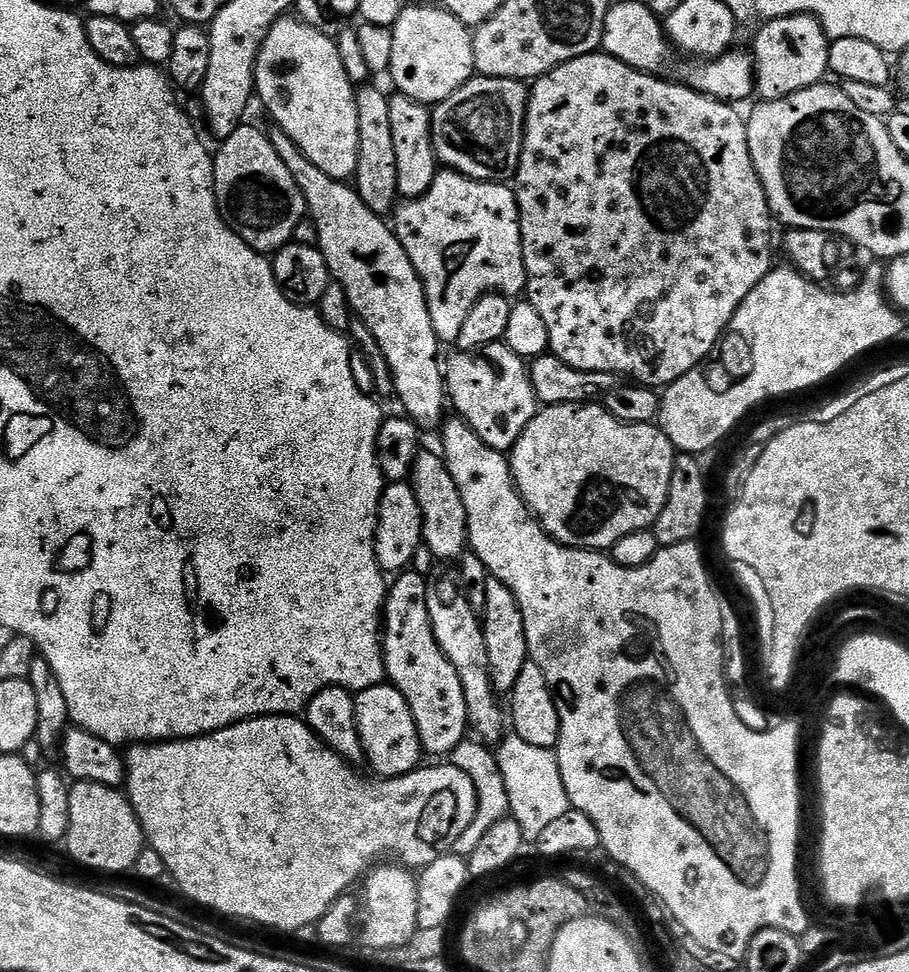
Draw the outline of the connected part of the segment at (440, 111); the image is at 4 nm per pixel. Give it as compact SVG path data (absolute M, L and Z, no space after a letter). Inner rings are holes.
M479 74L467 80L450 98L431 109L437 161L445 169L461 172L472 180L504 182L515 177L524 145L528 94L529 89L518 80Z

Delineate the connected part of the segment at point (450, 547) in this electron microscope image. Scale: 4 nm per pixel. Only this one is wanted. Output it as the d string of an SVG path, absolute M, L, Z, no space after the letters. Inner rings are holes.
M422 450L412 463L410 483L418 498L418 506L424 519L424 545L433 552L440 562L456 562L469 547L468 515L466 506L462 506L462 494L458 486L454 486L454 478L444 465L443 455L436 456L428 450Z

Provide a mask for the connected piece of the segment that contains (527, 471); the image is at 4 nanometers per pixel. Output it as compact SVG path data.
M599 403L579 404L554 404L544 406L537 411L536 417L526 426L526 430L516 439L516 444L510 453L512 476L516 480L516 488L520 491L521 498L531 510L544 529L568 548L582 548L585 550L610 550L618 538L626 538L626 534L634 534L634 530L652 528L656 520L662 514L666 506L666 498L670 494L670 478L674 470L674 462L678 455L677 449L673 448L670 438L655 423L651 424L628 424L624 420L614 418L608 409Z

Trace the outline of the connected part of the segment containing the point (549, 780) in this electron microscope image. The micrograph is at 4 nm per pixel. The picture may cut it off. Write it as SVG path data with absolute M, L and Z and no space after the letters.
M508 734L500 741L494 753L506 784L511 819L518 822L525 841L534 842L542 830L546 830L570 810L555 751L542 746L530 746L530 742L523 738Z

